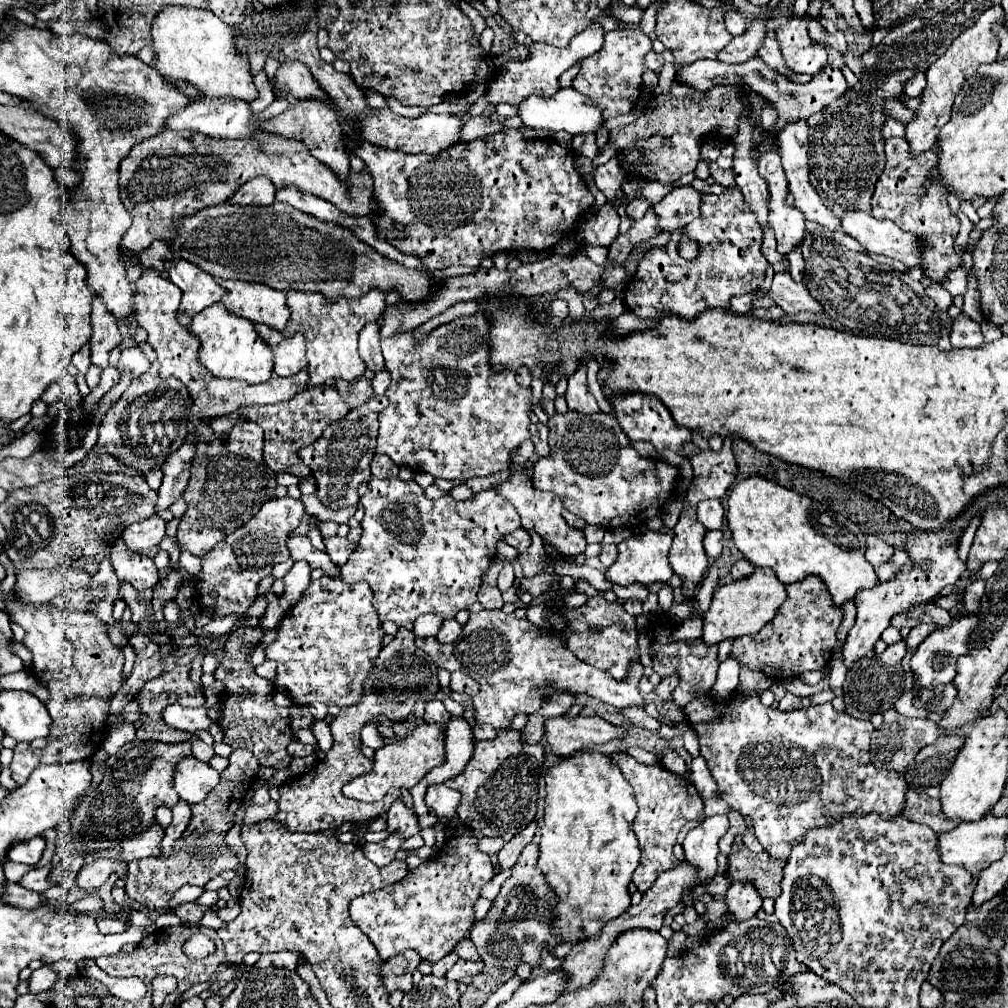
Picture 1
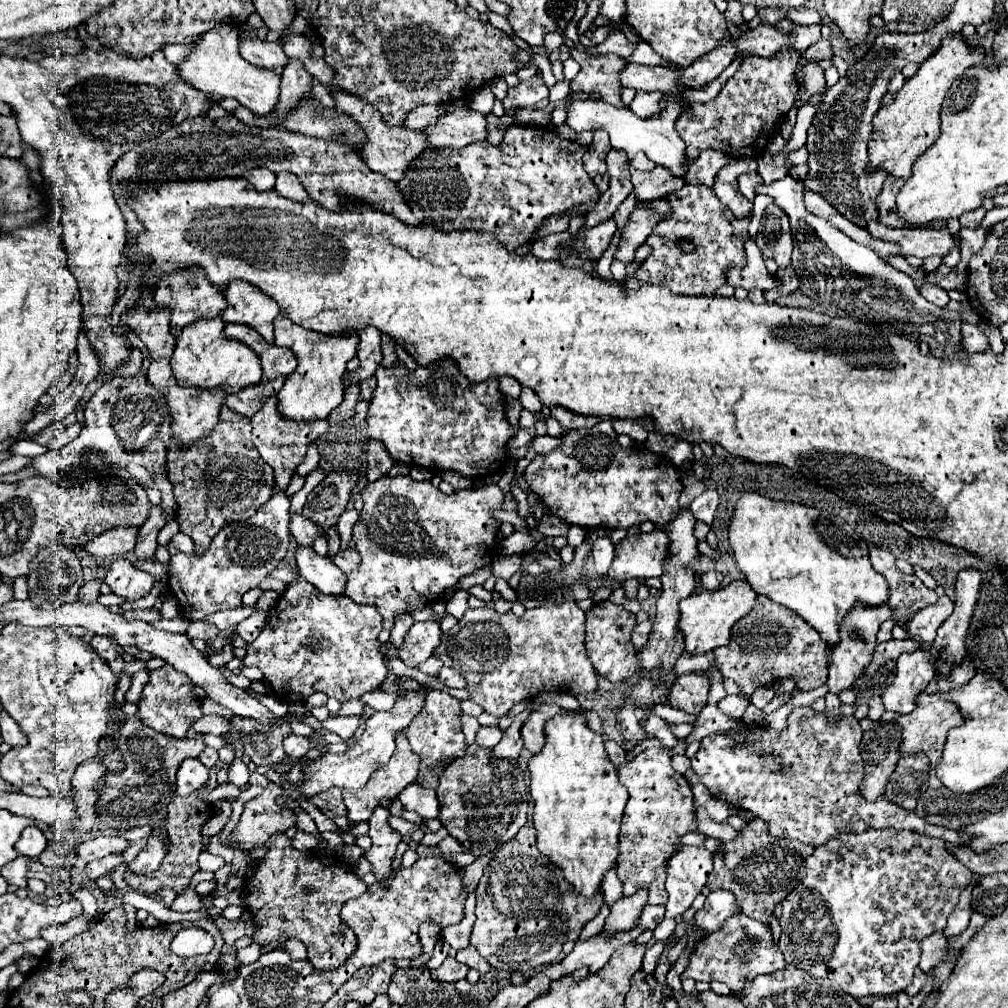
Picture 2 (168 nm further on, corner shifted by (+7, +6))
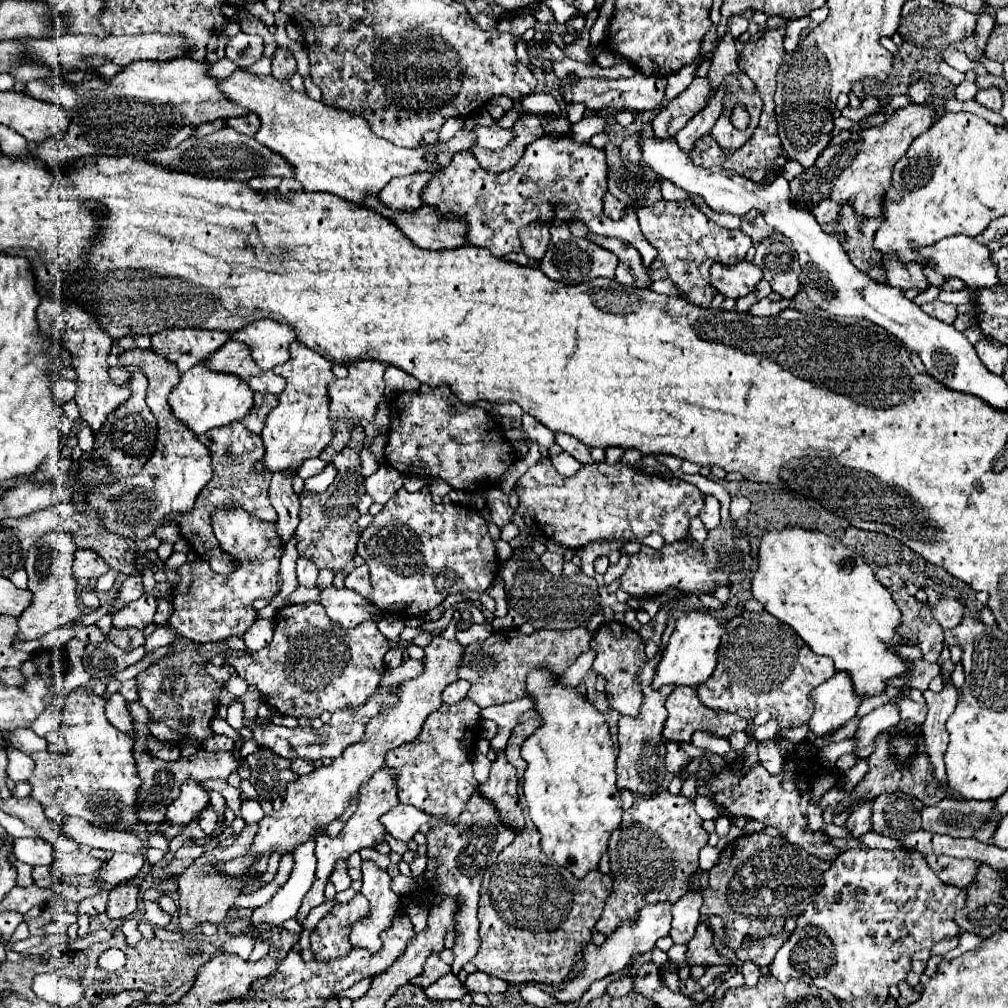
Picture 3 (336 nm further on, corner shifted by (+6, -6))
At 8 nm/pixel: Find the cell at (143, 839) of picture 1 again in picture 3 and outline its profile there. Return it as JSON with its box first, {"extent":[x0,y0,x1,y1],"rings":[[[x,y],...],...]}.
{"extent":[53,853,103,875],"rings":[[[69,853],[57,855],[53,867],[57,875],[91,875],[103,867],[103,861],[87,853]]]}

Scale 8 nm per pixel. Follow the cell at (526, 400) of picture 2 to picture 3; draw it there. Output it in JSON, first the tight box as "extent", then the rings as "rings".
{"extent":[523,413,555,447],"rings":[[[527,413],[523,415],[523,429],[527,431],[529,441],[537,441],[541,447],[551,447],[551,445],[555,443],[555,433],[549,431],[547,427],[539,425],[539,423],[535,421],[535,417],[531,417],[531,415],[527,415]]]}

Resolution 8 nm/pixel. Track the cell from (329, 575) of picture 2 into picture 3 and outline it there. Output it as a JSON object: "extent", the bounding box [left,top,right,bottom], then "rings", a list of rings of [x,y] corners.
{"extent":[321,585,383,627],"rings":[[[333,585],[327,589],[321,589],[321,603],[327,611],[327,615],[341,623],[343,627],[355,627],[365,619],[379,621],[383,613],[375,609],[367,599],[363,599],[357,591],[351,591],[347,587],[335,589]]]}

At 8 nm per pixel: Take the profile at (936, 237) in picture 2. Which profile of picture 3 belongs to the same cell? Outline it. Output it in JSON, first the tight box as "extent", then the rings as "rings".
{"extent":[919,235,999,289],"rings":[[[967,235],[945,237],[945,239],[937,241],[935,245],[919,249],[919,255],[923,255],[927,259],[927,265],[933,267],[937,273],[941,273],[945,277],[959,277],[971,289],[979,289],[979,287],[985,287],[985,285],[991,287],[991,285],[997,285],[997,281],[999,281],[995,265],[991,263],[989,249],[981,243],[977,243],[973,237],[967,237]]]}

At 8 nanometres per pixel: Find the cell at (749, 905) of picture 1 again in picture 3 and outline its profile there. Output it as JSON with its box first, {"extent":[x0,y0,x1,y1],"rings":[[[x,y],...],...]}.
{"extent":[687,921,729,965],"rings":[[[701,921],[697,925],[695,937],[687,943],[687,965],[729,965],[729,959],[725,959],[713,945],[713,929],[707,921]]]}

